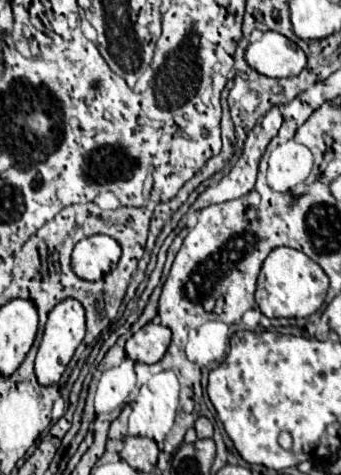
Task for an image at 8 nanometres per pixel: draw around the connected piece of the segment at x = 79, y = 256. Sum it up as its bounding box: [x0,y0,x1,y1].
[71,235,121,281]

